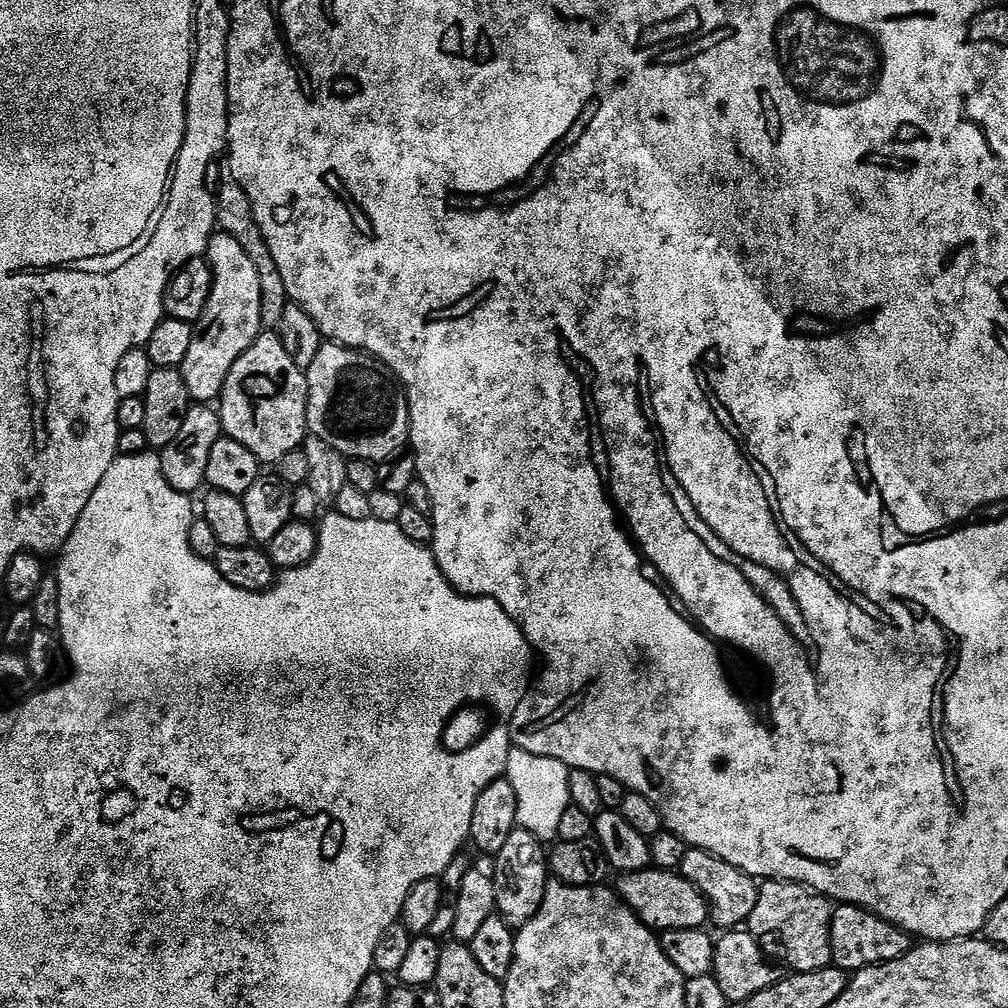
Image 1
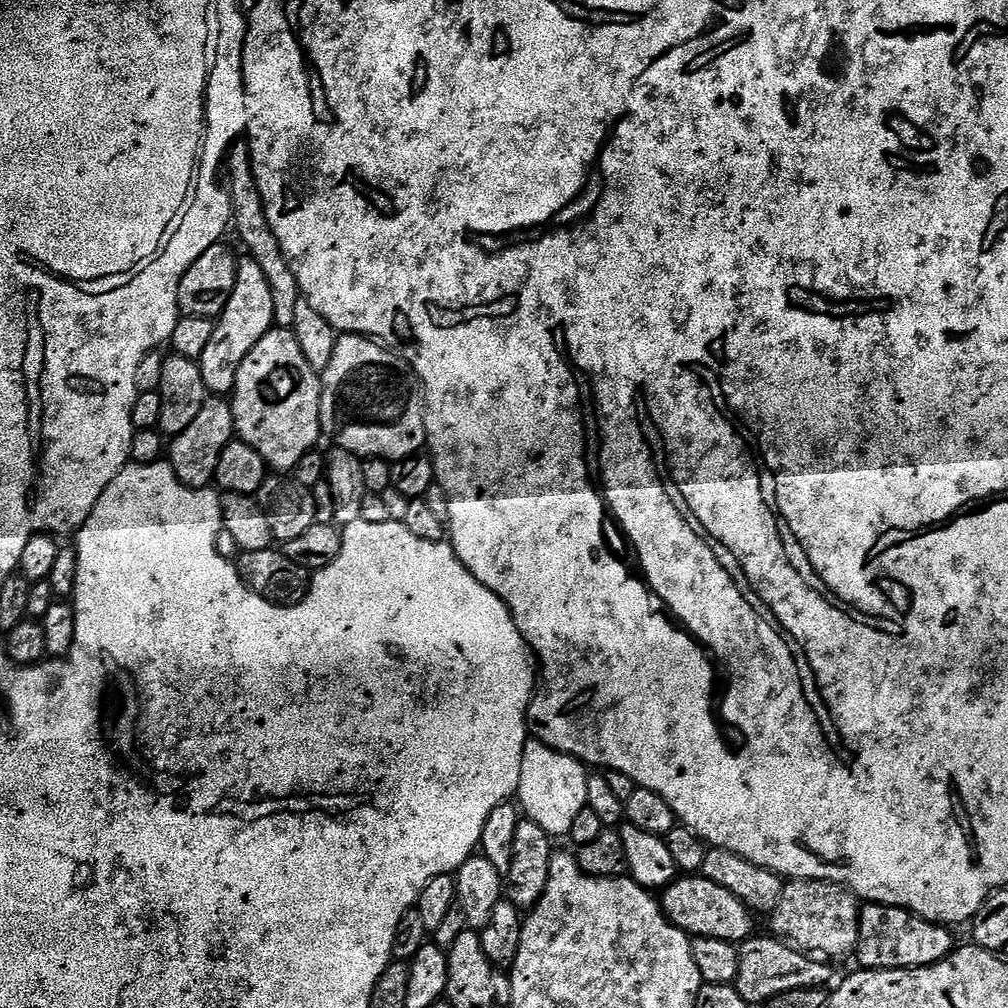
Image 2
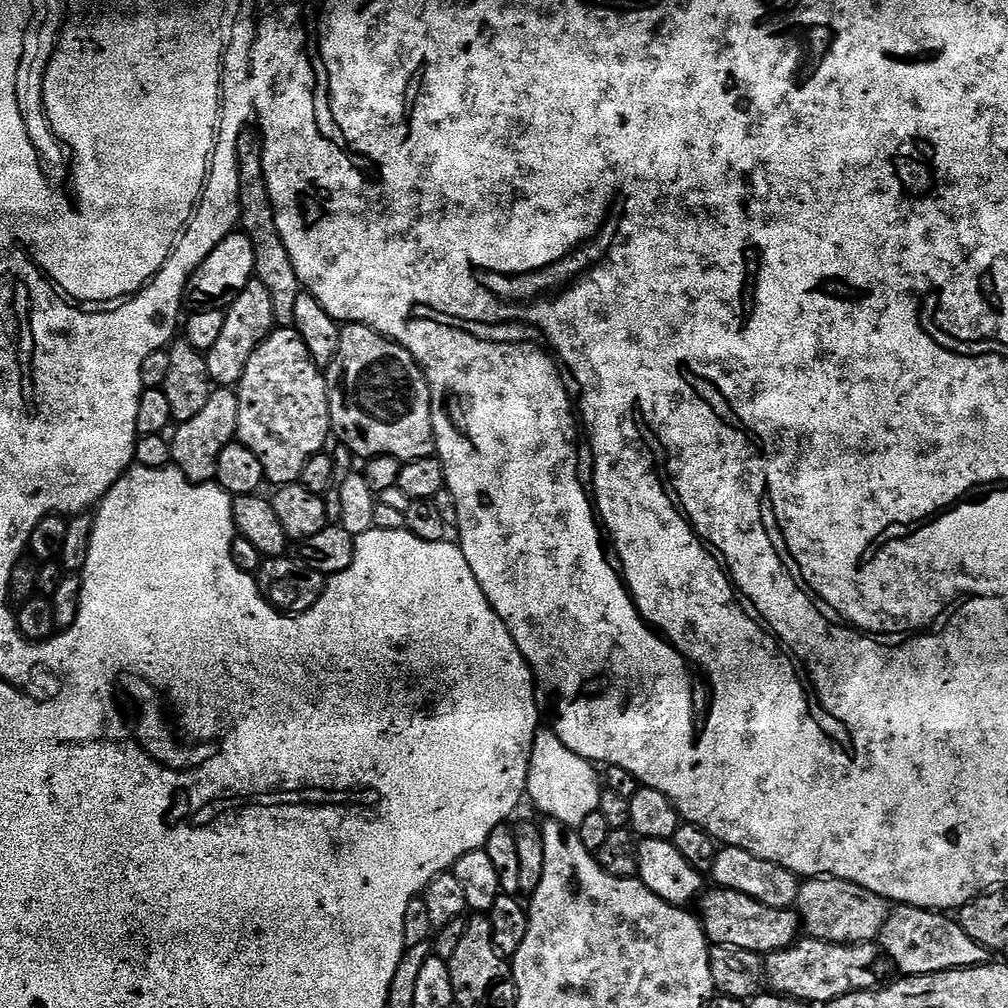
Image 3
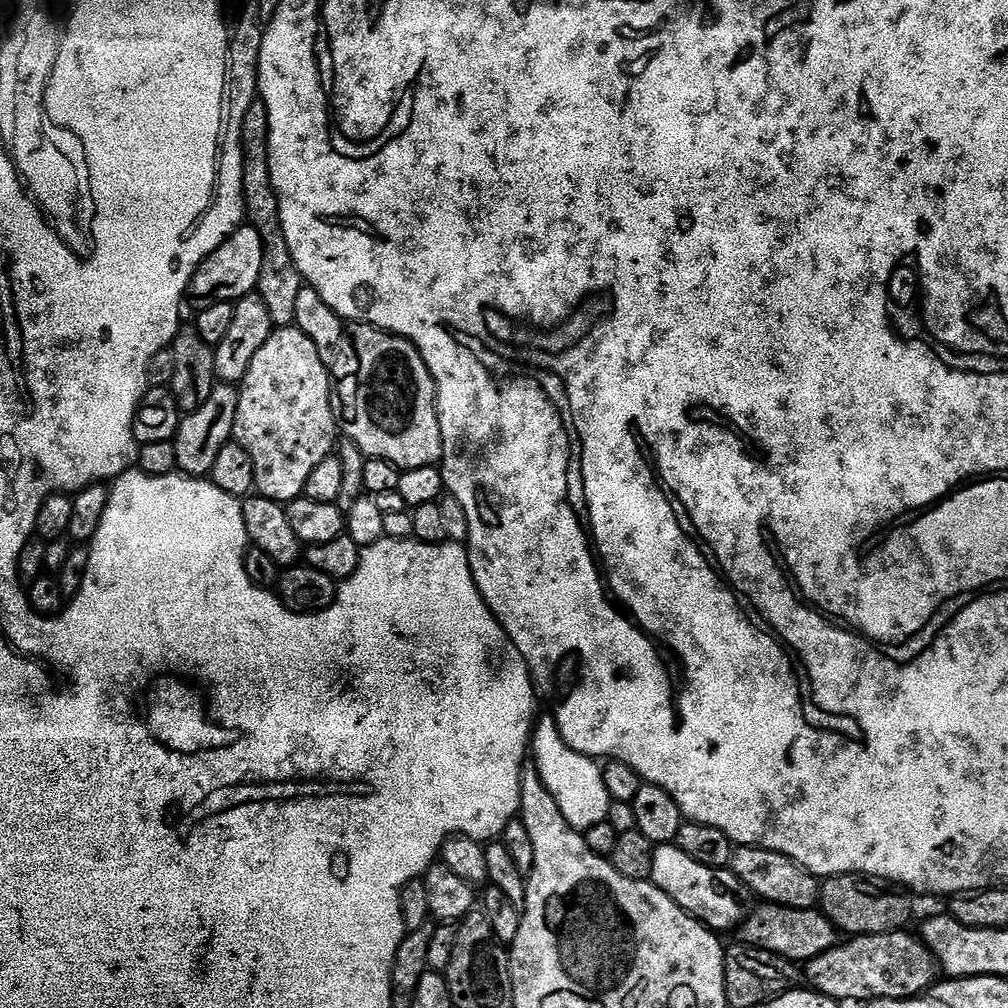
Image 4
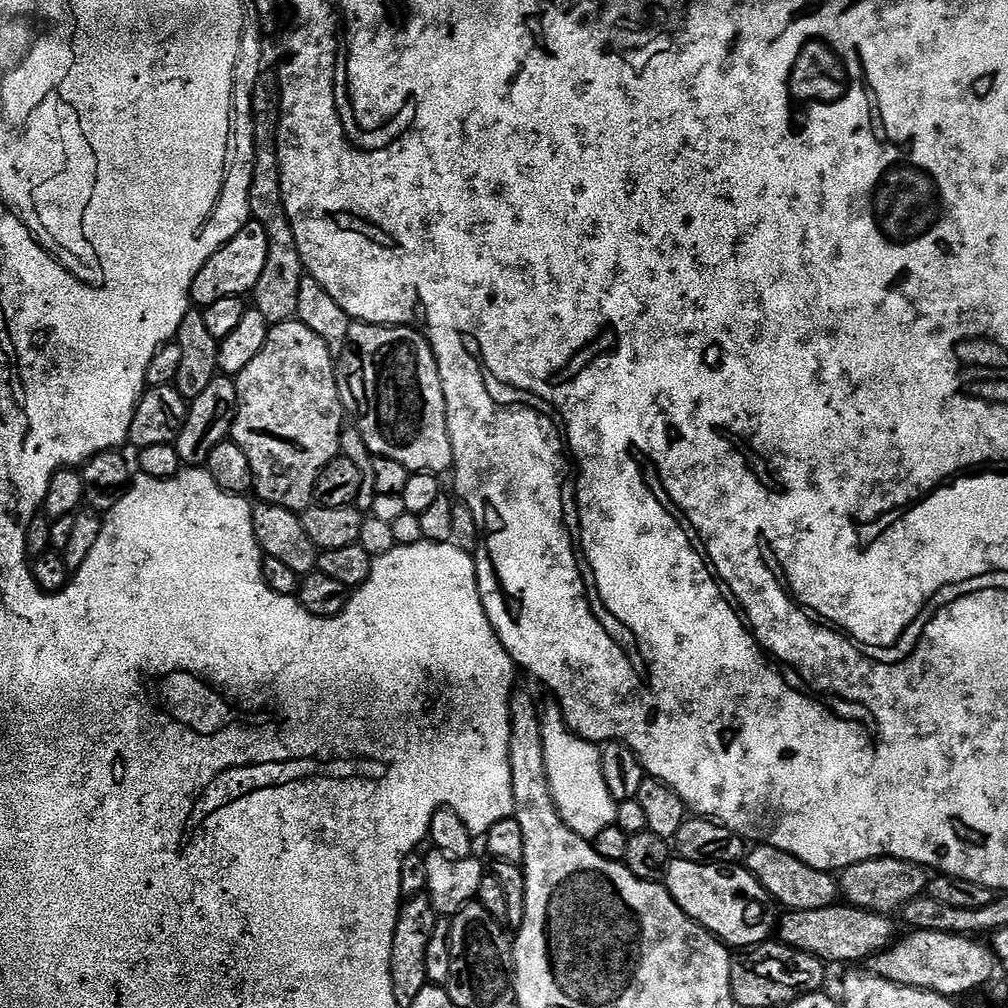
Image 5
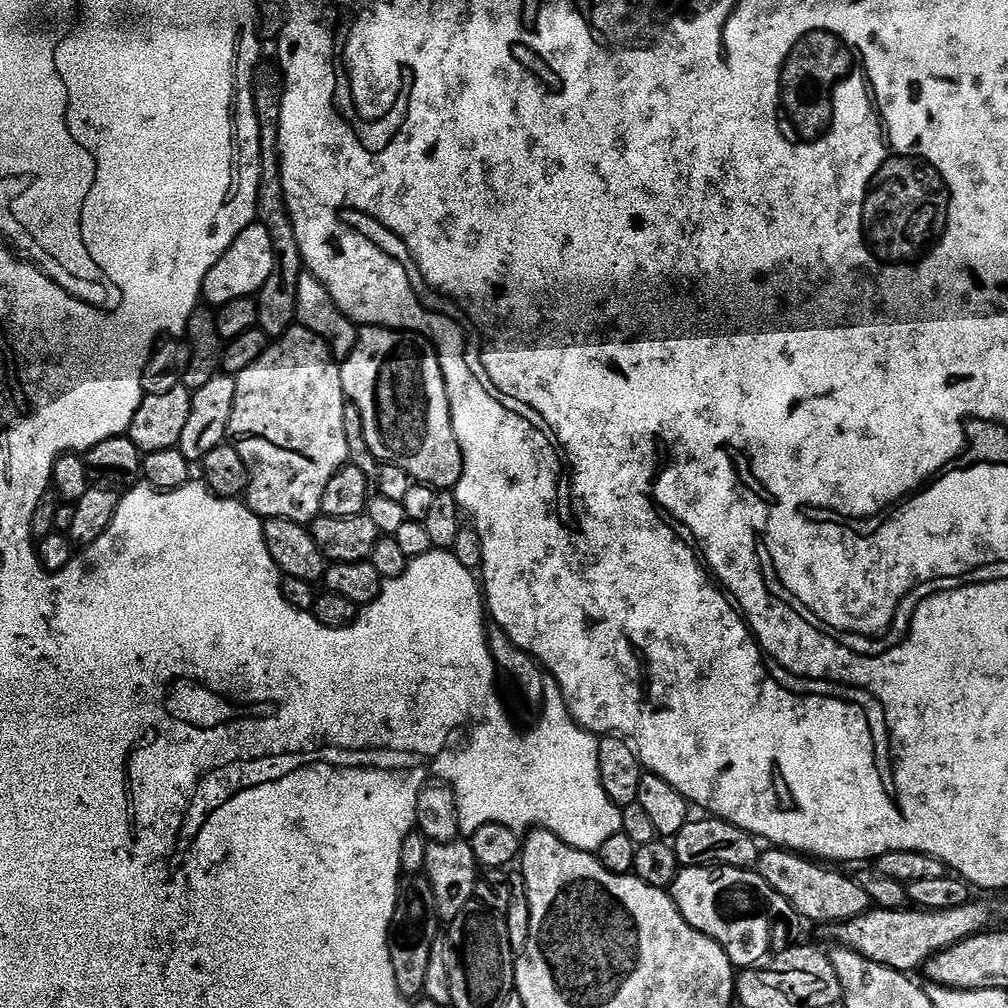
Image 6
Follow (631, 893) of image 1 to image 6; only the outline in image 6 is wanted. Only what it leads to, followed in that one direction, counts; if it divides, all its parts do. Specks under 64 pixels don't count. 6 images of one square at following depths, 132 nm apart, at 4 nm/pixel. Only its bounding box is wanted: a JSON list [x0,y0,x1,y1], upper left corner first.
[830,902,996,974]

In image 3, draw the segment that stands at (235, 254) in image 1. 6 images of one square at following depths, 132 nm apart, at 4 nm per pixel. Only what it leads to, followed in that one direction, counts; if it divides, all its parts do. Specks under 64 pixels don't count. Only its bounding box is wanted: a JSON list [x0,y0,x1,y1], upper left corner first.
[206,278,274,385]

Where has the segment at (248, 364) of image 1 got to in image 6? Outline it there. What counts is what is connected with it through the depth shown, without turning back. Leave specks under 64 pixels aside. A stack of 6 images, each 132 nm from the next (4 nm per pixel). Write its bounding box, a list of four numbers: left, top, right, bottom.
[228,326,349,525]

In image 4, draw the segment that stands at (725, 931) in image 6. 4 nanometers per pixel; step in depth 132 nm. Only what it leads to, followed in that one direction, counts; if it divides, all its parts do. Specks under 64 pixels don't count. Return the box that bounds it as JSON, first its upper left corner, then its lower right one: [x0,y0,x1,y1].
[651,843,746,934]

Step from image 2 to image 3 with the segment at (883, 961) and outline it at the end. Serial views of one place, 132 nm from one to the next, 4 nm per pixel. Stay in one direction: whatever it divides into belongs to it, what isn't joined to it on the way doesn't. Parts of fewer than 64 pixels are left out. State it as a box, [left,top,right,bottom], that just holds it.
[878,904,990,976]

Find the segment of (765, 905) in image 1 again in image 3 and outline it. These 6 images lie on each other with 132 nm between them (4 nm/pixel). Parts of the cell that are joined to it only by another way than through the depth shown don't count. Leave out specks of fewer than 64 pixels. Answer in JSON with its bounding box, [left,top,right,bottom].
[794,878,890,944]

